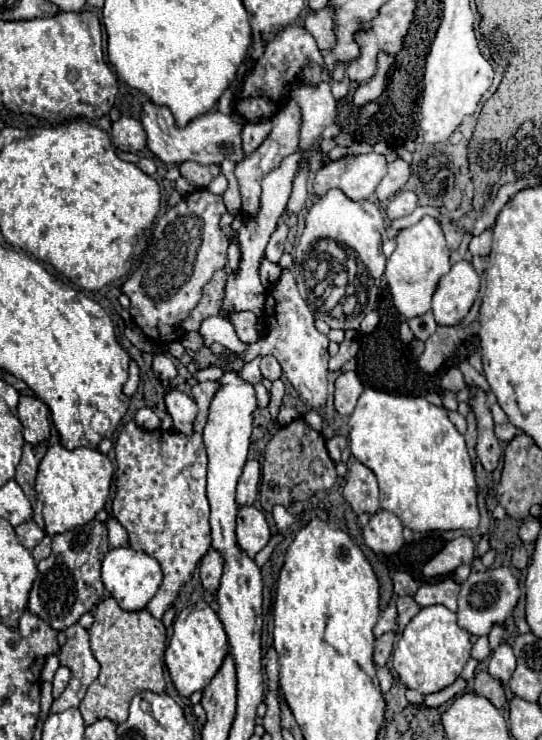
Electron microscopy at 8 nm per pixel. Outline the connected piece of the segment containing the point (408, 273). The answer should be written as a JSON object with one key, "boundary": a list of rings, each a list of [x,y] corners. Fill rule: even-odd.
{"boundary":[[[424,216],[418,224],[398,232],[396,250],[388,258],[384,276],[388,280],[394,306],[402,316],[406,316],[406,318],[422,316],[432,308],[432,296],[438,288],[438,282],[450,270],[448,256],[450,256],[450,252],[446,248],[444,232],[442,232],[440,224],[430,216]]]}

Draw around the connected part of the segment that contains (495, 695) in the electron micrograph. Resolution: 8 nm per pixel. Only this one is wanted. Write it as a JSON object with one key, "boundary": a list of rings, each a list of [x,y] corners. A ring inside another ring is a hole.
{"boundary":[[[480,670],[474,676],[474,694],[488,698],[496,708],[502,708],[506,704],[506,696],[504,696],[504,688],[498,680],[494,680],[486,670]]]}

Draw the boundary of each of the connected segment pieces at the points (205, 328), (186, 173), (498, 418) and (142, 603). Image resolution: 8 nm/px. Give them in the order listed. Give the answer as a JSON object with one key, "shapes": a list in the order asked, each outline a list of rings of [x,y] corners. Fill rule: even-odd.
{"shapes":[[[[210,316],[208,320],[202,322],[198,332],[202,334],[206,348],[210,348],[214,342],[220,342],[222,346],[226,346],[234,354],[242,354],[242,352],[248,350],[248,344],[244,344],[236,336],[232,322],[224,320],[224,316]]],[[[182,162],[178,170],[194,188],[208,188],[210,180],[218,174],[216,166],[202,166],[198,162]]],[[[492,404],[492,416],[494,416],[494,424],[496,424],[496,436],[500,440],[512,440],[518,432],[518,428],[514,424],[510,424],[508,416],[504,414],[504,410],[498,404]]],[[[110,548],[102,560],[102,582],[122,610],[134,612],[146,608],[150,598],[156,594],[162,582],[162,570],[160,564],[144,552],[132,548]]]]}

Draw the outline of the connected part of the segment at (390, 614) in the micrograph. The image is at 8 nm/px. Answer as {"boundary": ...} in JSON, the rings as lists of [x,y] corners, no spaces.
{"boundary":[[[390,604],[390,606],[380,614],[378,624],[374,626],[374,636],[376,636],[376,638],[380,638],[382,634],[392,632],[394,628],[396,628],[396,606],[394,606],[394,604]]]}

